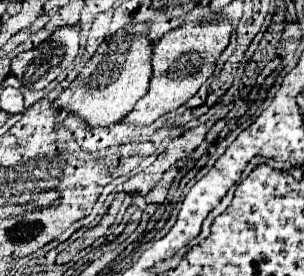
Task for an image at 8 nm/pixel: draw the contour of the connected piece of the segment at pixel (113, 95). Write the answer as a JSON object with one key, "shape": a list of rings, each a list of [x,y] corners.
{"shape":[[[140,22],[140,24],[130,24],[124,30],[106,38],[98,46],[90,62],[82,68],[82,72],[74,78],[74,82],[56,98],[54,104],[62,110],[78,114],[90,128],[110,126],[114,122],[120,122],[150,88],[150,78],[152,78],[150,58],[156,42],[148,38],[148,32],[150,26]]]}

